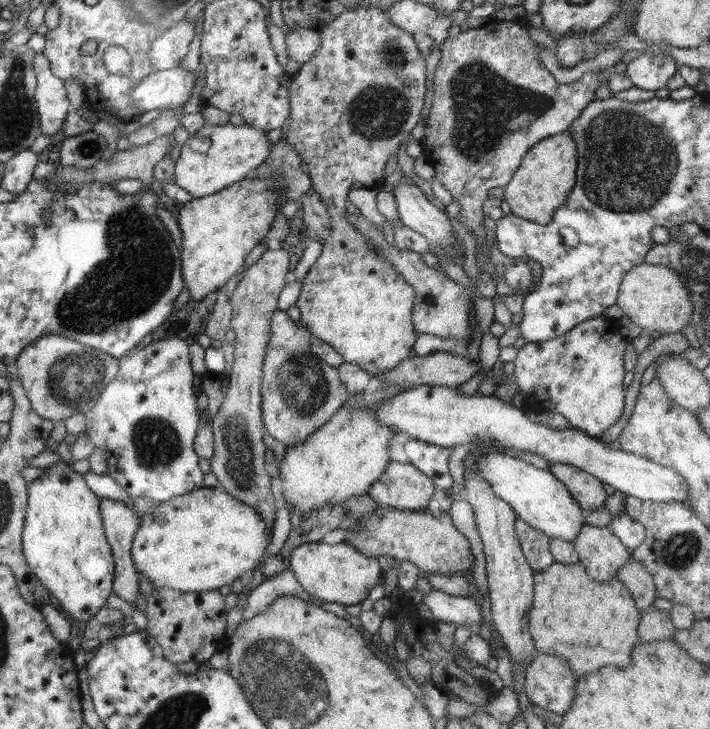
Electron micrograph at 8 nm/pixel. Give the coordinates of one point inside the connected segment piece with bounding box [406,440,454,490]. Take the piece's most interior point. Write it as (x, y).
(433, 461)

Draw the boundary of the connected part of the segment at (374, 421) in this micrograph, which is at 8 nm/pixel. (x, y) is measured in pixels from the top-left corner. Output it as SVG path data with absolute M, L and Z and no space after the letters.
M372 378L369 386L355 395L334 413L315 434L306 438L305 442L290 446L278 464L283 496L300 515L308 515L314 509L330 505L342 505L356 494L367 494L376 482L388 462L388 444L392 440L393 430L385 426L376 417L376 404L388 398L398 396L408 390L402 385L380 383Z

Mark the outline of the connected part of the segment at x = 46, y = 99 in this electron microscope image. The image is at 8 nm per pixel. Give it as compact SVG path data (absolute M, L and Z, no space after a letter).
M43 52L35 53L32 67L36 75L35 99L40 130L44 135L56 136L64 128L64 121L71 108L64 81L50 70L50 61Z

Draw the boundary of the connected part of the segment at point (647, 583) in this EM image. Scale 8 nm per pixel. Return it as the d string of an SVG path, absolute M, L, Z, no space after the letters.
M633 557L616 572L618 579L630 591L636 608L639 611L653 606L652 602L657 597L654 581L644 564L636 562Z

